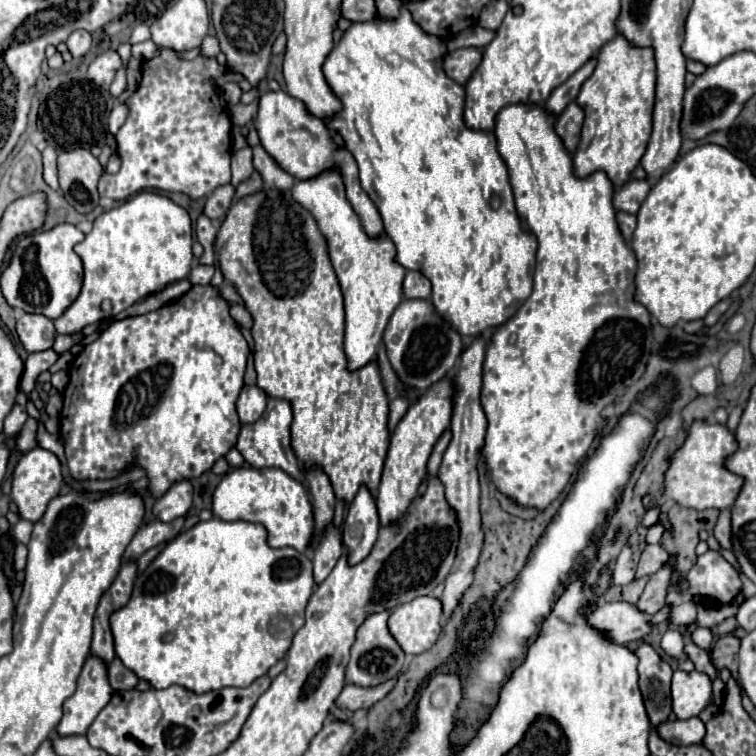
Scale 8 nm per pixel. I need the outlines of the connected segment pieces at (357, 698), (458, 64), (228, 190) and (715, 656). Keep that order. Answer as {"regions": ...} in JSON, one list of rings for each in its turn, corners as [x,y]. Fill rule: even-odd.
{"regions":[[[[388,679],[388,683],[380,683],[380,687],[356,687],[356,685],[346,685],[336,699],[336,705],[346,707],[350,711],[358,711],[364,707],[372,707],[376,701],[384,699],[396,685],[396,679]]],[[[456,49],[444,57],[444,73],[458,85],[464,85],[482,59],[480,49]]],[[[222,185],[218,187],[214,193],[208,195],[206,199],[206,207],[204,207],[204,215],[210,217],[210,219],[220,219],[226,215],[226,211],[230,209],[232,201],[234,201],[234,195],[236,195],[236,187],[234,185]]],[[[734,617],[726,619],[724,623],[720,623],[716,627],[716,639],[714,639],[714,647],[710,651],[710,663],[718,671],[728,669],[730,675],[738,683],[738,649],[740,649],[740,639],[736,639],[732,635],[734,627],[736,627]]]]}

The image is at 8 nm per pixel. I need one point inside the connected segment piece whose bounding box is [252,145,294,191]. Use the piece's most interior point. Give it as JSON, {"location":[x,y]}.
{"location":[274,177]}

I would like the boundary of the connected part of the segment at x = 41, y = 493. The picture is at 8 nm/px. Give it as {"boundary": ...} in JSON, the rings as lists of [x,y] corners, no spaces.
{"boundary":[[[36,447],[36,449],[24,453],[12,473],[12,501],[18,505],[20,517],[28,519],[32,523],[36,523],[44,515],[48,501],[58,495],[60,487],[62,487],[60,461],[54,453],[50,453],[42,447]]]}

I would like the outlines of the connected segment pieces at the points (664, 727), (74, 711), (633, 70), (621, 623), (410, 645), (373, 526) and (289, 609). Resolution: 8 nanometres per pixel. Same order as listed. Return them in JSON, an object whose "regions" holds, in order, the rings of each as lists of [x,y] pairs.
{"regions":[[[[698,717],[686,719],[686,721],[664,721],[660,725],[656,725],[658,735],[672,745],[694,745],[700,743],[706,729],[704,723]]],[[[90,657],[78,677],[76,693],[64,701],[64,715],[56,727],[56,735],[84,735],[110,697],[112,687],[108,683],[106,667],[100,659]]],[[[616,35],[598,51],[596,59],[598,65],[592,77],[584,81],[576,97],[586,117],[578,149],[572,155],[574,175],[584,179],[596,171],[604,171],[614,187],[622,187],[632,179],[632,171],[644,157],[652,133],[656,85],[654,57],[652,49],[630,47],[622,35]]],[[[600,603],[588,617],[588,625],[600,631],[608,641],[626,645],[640,641],[650,631],[650,615],[636,609],[630,603]]],[[[420,597],[396,607],[388,619],[392,637],[404,653],[420,655],[440,637],[442,605],[436,597]]],[[[362,487],[354,497],[354,501],[350,503],[342,527],[342,543],[346,549],[348,565],[358,565],[370,555],[378,539],[378,531],[380,531],[380,521],[374,497],[366,487]]],[[[212,517],[210,521],[200,521],[192,529],[180,533],[174,541],[170,541],[158,553],[158,557],[148,565],[148,569],[136,577],[136,583],[134,583],[128,603],[110,615],[110,629],[114,635],[116,655],[132,673],[136,673],[140,679],[148,681],[154,689],[168,689],[172,685],[182,685],[184,689],[188,689],[196,695],[202,695],[208,691],[218,691],[222,687],[248,687],[258,677],[266,675],[268,669],[288,653],[292,637],[304,625],[304,609],[308,605],[312,589],[314,589],[314,579],[312,579],[310,557],[306,553],[298,553],[292,547],[282,547],[282,549],[268,547],[266,529],[260,523],[222,521],[218,517]]]]}

